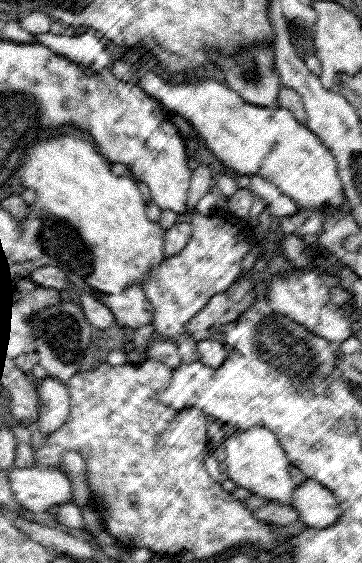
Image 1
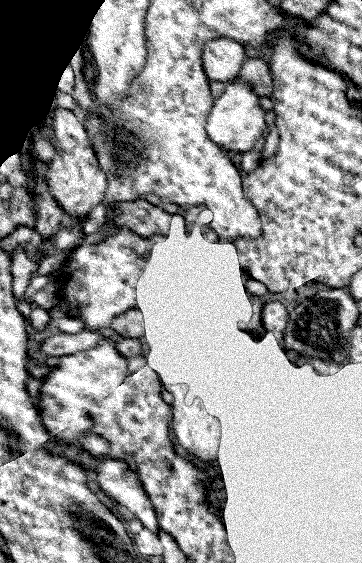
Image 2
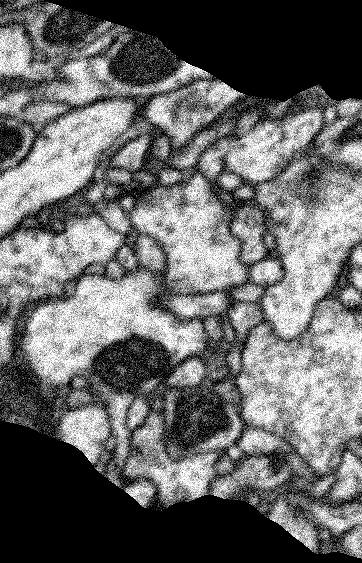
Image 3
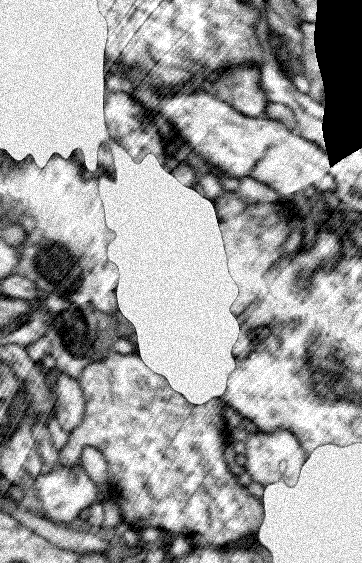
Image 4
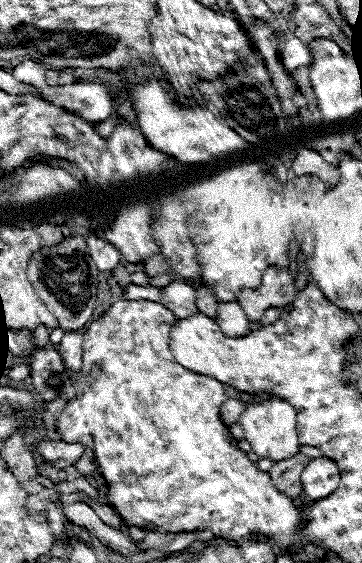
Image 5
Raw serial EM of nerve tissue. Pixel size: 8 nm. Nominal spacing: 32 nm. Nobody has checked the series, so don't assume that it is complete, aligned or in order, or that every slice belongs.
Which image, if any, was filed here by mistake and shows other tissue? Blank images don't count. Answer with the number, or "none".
none

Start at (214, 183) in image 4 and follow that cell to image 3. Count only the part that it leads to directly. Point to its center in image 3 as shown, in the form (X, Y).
(94, 195)

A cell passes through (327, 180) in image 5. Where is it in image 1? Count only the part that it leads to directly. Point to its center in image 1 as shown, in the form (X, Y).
(283, 207)

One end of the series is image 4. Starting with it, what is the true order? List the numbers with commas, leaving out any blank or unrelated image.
4, 1, 2, 3, 5

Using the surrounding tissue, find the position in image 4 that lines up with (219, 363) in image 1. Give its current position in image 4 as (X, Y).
(243, 353)

